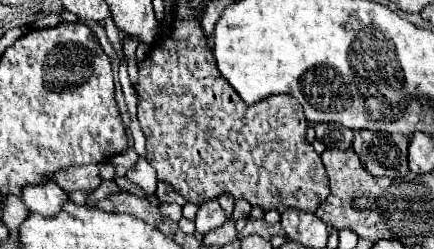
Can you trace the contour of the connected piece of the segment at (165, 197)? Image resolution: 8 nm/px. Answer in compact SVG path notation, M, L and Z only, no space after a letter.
M160 183L160 189L156 191L156 199L160 201L160 203L178 203L178 205L184 205L186 203L186 199L182 199L176 191L172 191L168 185L164 185L164 183Z

